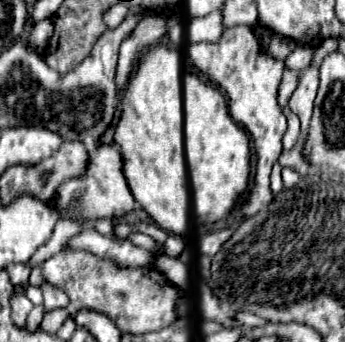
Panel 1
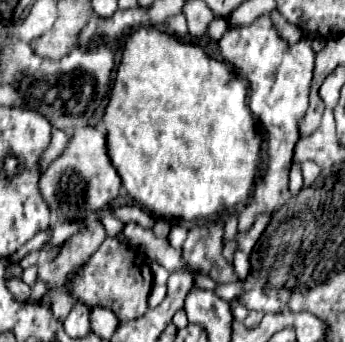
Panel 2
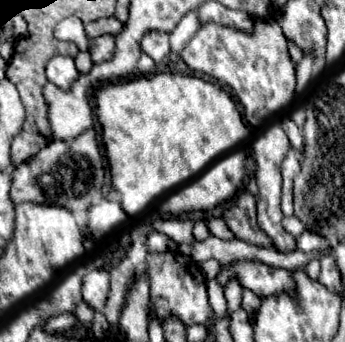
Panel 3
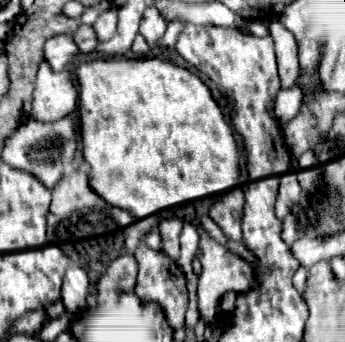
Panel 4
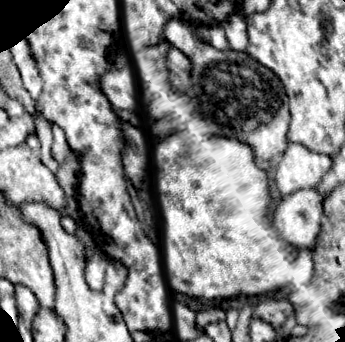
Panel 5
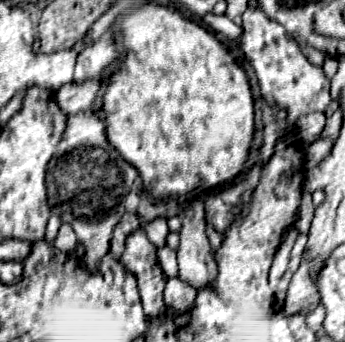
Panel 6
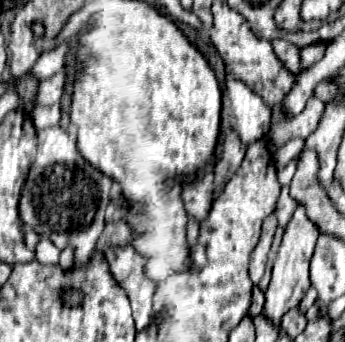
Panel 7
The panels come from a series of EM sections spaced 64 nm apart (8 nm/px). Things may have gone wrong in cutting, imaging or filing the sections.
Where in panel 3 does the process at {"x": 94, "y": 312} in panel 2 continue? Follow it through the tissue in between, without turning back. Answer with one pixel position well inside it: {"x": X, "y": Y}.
{"x": 194, "y": 335}

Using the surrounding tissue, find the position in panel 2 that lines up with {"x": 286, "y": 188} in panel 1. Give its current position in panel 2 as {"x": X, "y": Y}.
{"x": 306, "y": 177}

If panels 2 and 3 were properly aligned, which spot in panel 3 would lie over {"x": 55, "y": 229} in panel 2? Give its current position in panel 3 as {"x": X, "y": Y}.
{"x": 97, "y": 272}

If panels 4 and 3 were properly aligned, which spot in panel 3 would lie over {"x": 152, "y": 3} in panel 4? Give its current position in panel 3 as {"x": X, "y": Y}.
{"x": 151, "y": 16}

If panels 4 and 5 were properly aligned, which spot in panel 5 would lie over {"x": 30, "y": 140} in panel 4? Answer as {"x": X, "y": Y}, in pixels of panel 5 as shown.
{"x": 314, "y": 180}

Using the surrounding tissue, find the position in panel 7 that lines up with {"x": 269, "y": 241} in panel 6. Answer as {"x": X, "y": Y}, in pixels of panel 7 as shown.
{"x": 250, "y": 232}

